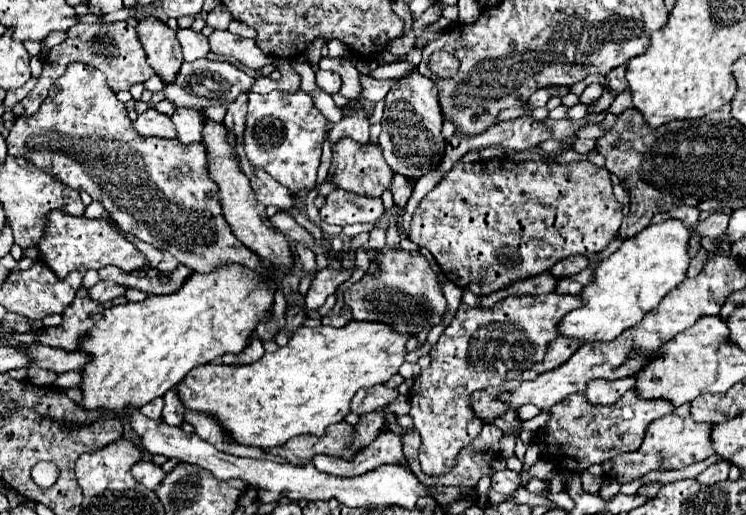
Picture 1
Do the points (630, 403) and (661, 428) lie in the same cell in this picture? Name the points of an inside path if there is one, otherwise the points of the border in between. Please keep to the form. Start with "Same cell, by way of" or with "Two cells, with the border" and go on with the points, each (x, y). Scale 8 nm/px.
Two cells, with the border (602, 464), (616, 458), (616, 455), (637, 451), (642, 446), (647, 428), (656, 419), (674, 412)

